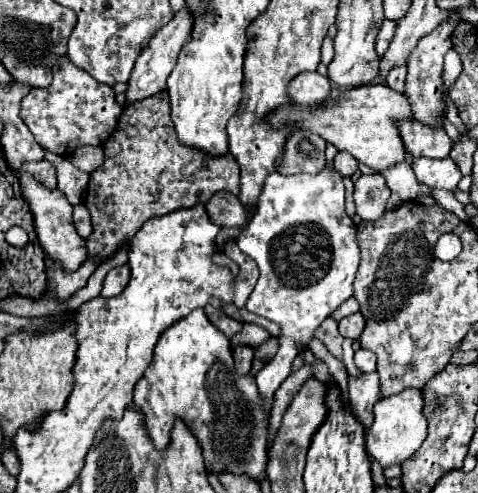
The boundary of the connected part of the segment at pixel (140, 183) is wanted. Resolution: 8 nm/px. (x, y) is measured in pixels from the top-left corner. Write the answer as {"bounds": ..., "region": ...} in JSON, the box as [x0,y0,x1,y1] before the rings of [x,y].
{"bounds":[84,90,240,262],"region":[[[166,90],[126,106],[114,134],[102,148],[104,164],[90,174],[84,198],[94,224],[92,236],[86,238],[88,258],[104,262],[114,256],[152,216],[164,216],[198,202],[206,204],[218,190],[238,194],[240,170],[232,154],[206,156],[202,150],[178,144]]]}

